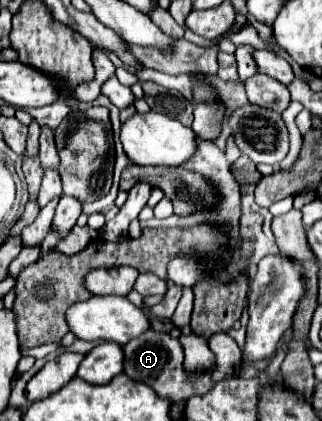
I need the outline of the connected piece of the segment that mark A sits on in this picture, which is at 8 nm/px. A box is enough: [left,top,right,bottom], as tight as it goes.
[123,328,213,402]

